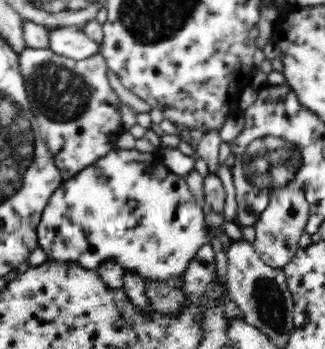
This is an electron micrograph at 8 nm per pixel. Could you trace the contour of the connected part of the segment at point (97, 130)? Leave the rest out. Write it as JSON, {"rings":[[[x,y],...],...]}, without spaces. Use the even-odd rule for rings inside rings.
{"rings":[[[27,46],[19,53],[19,65],[25,80],[30,104],[29,111],[34,114],[40,127],[41,142],[54,156],[54,162],[64,180],[72,178],[76,172],[94,164],[94,160],[102,159],[112,149],[117,149],[117,141],[124,133],[120,114],[124,104],[108,83],[107,62],[99,52],[84,60],[74,60],[67,56],[60,56],[48,48]]]}

